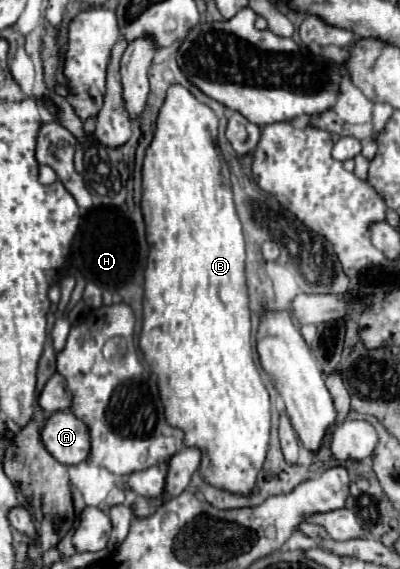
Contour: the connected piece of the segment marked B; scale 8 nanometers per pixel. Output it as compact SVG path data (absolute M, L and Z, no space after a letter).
M179 84L167 90L155 138L143 162L143 200L149 260L145 270L143 330L139 348L157 374L169 426L183 430L185 446L201 450L199 476L229 494L249 496L263 468L271 434L269 394L253 362L249 298L245 286L245 242L233 206L229 168L217 146L217 116Z

